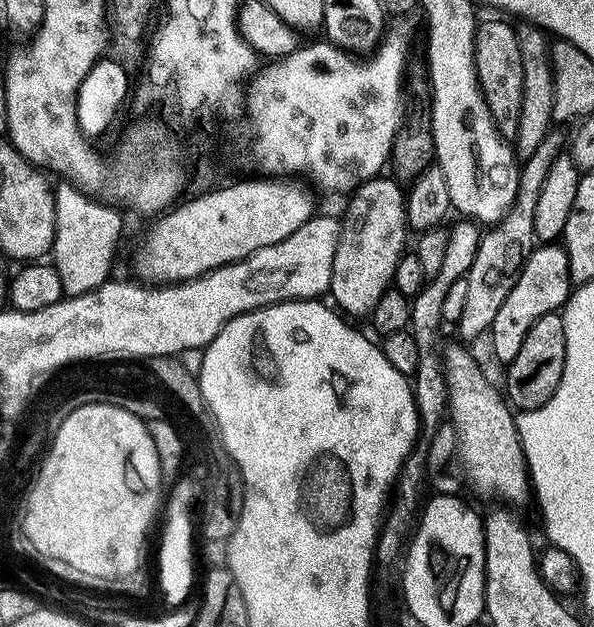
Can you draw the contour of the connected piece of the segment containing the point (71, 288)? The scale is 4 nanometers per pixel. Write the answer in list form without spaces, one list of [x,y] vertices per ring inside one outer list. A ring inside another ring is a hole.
[[[63,180],[54,187],[56,235],[51,260],[59,272],[66,297],[83,295],[110,279],[113,256],[123,230],[120,214],[108,203],[95,199],[75,184]]]

